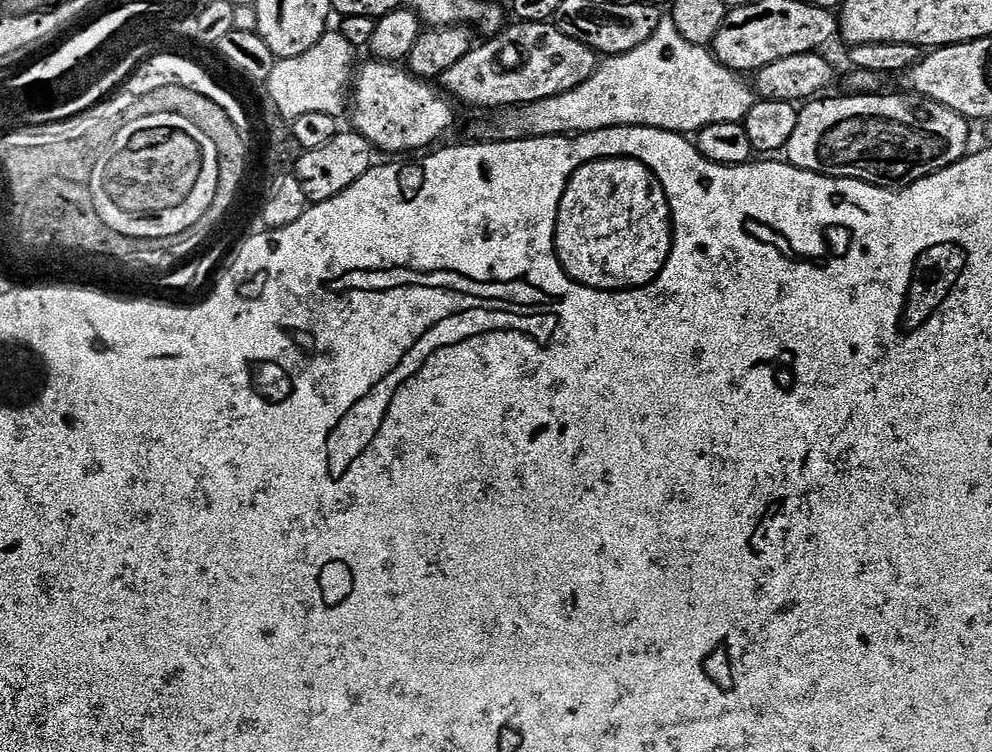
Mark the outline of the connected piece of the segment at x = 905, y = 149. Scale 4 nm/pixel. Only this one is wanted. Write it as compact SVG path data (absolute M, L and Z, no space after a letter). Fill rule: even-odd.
M911 91L896 92L893 96L884 96L885 94L843 94L844 96L836 96L833 100L824 100L828 98L813 98L800 108L798 114L798 126L794 129L794 135L790 137L786 149L787 163L792 164L795 168L801 168L807 172L816 172L820 176L834 176L838 180L861 180L867 184L876 184L880 188L891 188L899 190L908 188L914 182L918 182L922 178L926 178L930 174L940 172L944 168L948 168L951 164L957 164L959 160L963 160L969 155L968 148L968 128L969 121L959 116L954 110L950 110L946 106L942 106L938 102L934 102L925 96L918 96Z

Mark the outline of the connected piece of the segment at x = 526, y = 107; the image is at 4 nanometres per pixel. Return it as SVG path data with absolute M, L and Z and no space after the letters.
M671 18L661 19L656 33L642 46L621 56L609 56L597 67L596 72L582 86L561 96L551 96L533 104L522 104L507 111L497 122L496 128L488 124L485 137L496 140L528 140L532 136L567 136L597 132L607 128L657 128L667 132L695 134L700 129L718 122L743 122L746 114L756 105L758 99L753 85L743 75L716 59L705 45L686 42Z

